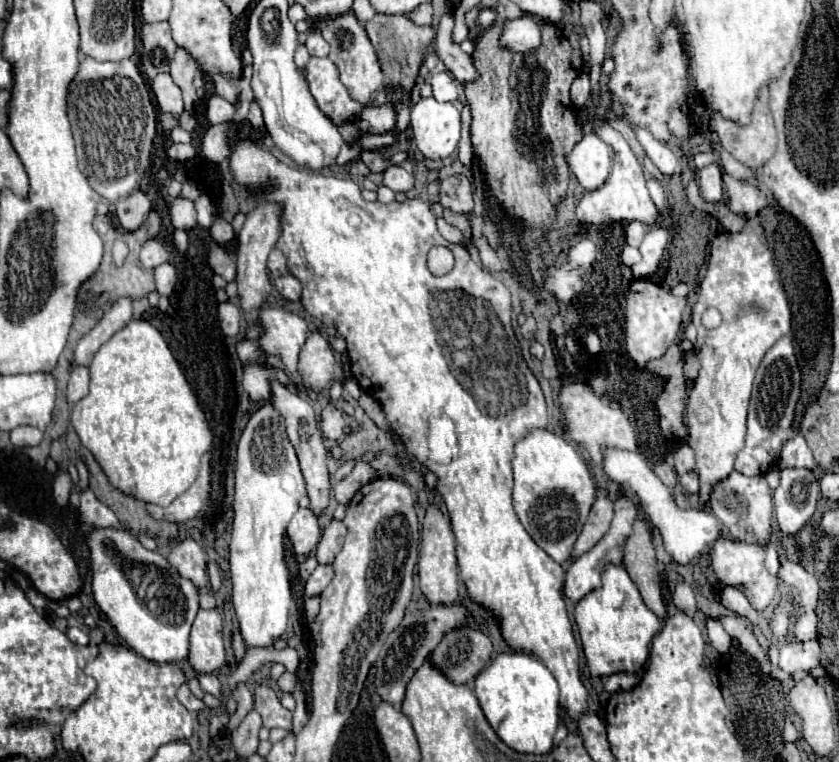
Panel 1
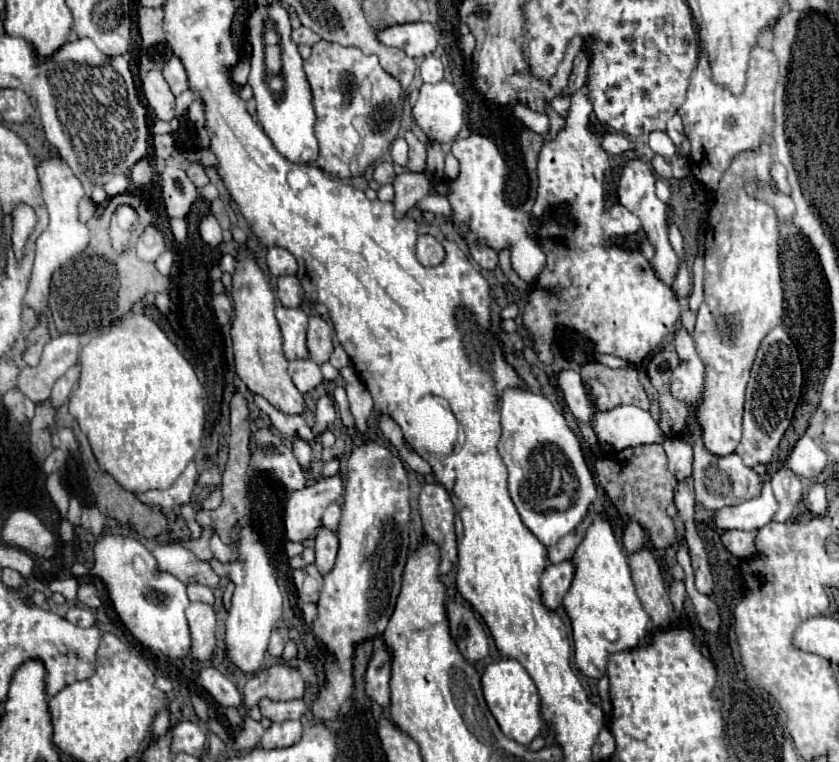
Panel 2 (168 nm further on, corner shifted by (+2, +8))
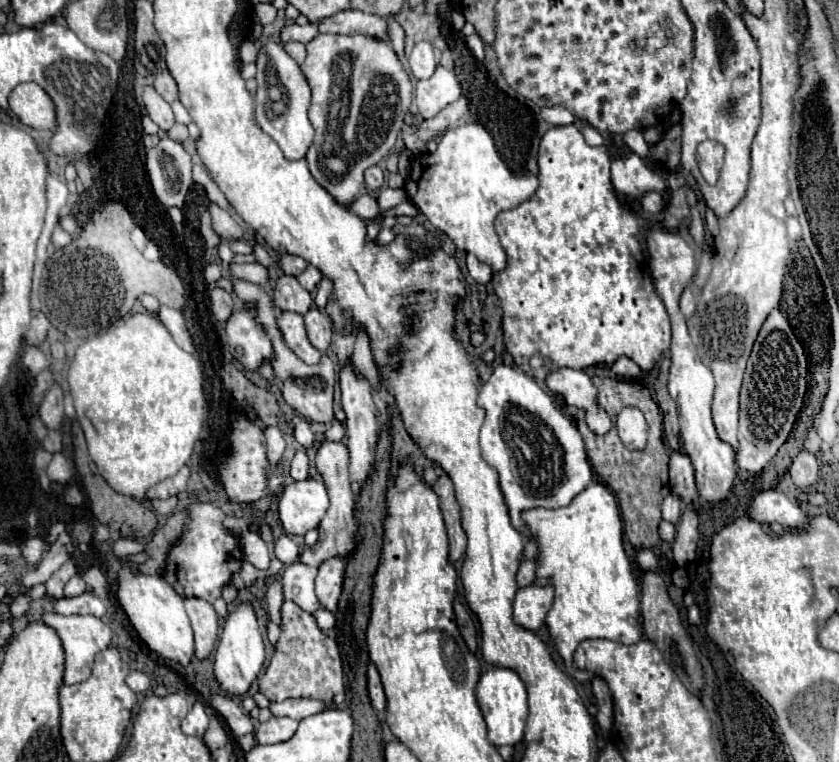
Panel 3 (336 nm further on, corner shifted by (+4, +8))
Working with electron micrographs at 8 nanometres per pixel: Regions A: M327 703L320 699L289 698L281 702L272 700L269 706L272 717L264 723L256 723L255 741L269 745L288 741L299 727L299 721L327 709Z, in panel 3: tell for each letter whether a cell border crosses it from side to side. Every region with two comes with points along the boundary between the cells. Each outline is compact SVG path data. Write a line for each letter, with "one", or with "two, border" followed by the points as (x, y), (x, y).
A: two, border (272, 716), (284, 715), (298, 721)

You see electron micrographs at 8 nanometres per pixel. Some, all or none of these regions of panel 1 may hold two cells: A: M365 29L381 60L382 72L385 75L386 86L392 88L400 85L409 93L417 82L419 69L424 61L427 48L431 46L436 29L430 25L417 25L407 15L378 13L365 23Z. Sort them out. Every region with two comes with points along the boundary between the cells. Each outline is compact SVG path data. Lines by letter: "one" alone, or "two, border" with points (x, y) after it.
A: one

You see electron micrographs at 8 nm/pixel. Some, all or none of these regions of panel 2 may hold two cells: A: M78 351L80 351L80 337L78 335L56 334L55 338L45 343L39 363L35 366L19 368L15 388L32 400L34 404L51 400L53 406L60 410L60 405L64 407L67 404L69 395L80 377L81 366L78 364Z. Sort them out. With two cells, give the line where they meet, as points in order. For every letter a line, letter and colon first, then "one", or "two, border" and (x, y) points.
A: two, border (77, 364), (70, 366), (53, 383), (49, 399)

